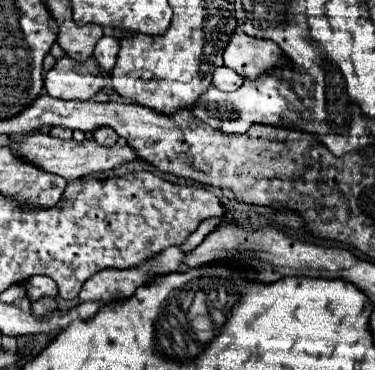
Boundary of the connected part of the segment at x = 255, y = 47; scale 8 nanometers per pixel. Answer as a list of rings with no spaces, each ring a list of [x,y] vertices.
[[[241,28],[233,30],[223,50],[223,64],[243,78],[255,78],[255,74],[273,70],[281,62],[283,54],[275,42],[245,36]]]

